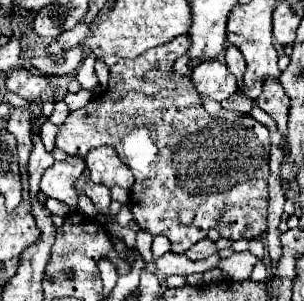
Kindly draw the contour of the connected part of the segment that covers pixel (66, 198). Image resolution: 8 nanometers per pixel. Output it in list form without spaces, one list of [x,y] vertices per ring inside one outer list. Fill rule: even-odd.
[[[80,159],[70,161],[54,161],[50,169],[46,169],[40,189],[46,197],[64,201],[66,205],[76,205],[78,191],[74,191],[76,181],[84,171],[84,163]]]

